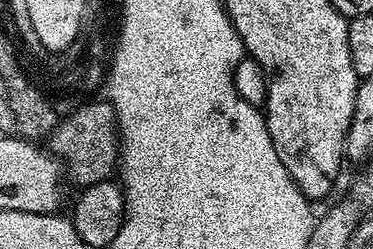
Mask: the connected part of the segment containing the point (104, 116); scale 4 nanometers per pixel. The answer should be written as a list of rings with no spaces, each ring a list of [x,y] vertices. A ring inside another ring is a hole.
[[[92,105],[82,109],[78,116],[68,112],[64,121],[62,118],[46,138],[45,145],[61,162],[66,176],[70,180],[72,177],[79,187],[86,187],[98,181],[106,181],[116,172],[119,160],[118,135],[115,109],[109,109],[105,105]]]

